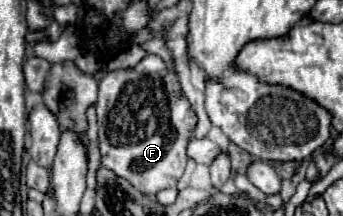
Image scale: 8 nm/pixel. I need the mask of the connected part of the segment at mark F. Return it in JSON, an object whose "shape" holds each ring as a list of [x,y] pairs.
{"shape":[[[148,54],[134,68],[108,72],[98,84],[96,112],[100,124],[98,138],[104,168],[112,170],[116,176],[122,176],[148,196],[156,196],[164,188],[176,188],[186,168],[186,146],[196,128],[196,114],[192,112],[192,106],[182,92],[178,76],[160,56]]]}

